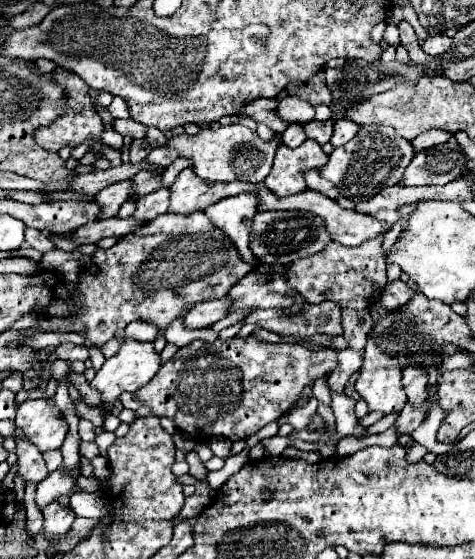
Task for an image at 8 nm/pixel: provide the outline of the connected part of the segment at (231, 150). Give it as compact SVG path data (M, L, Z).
M243 124L205 128L197 134L179 134L167 140L167 148L177 150L181 158L191 160L193 172L201 180L211 182L233 182L233 180L257 182L257 184L263 182L271 170L277 146L279 146L277 138L271 142L263 142L255 130L249 130Z

